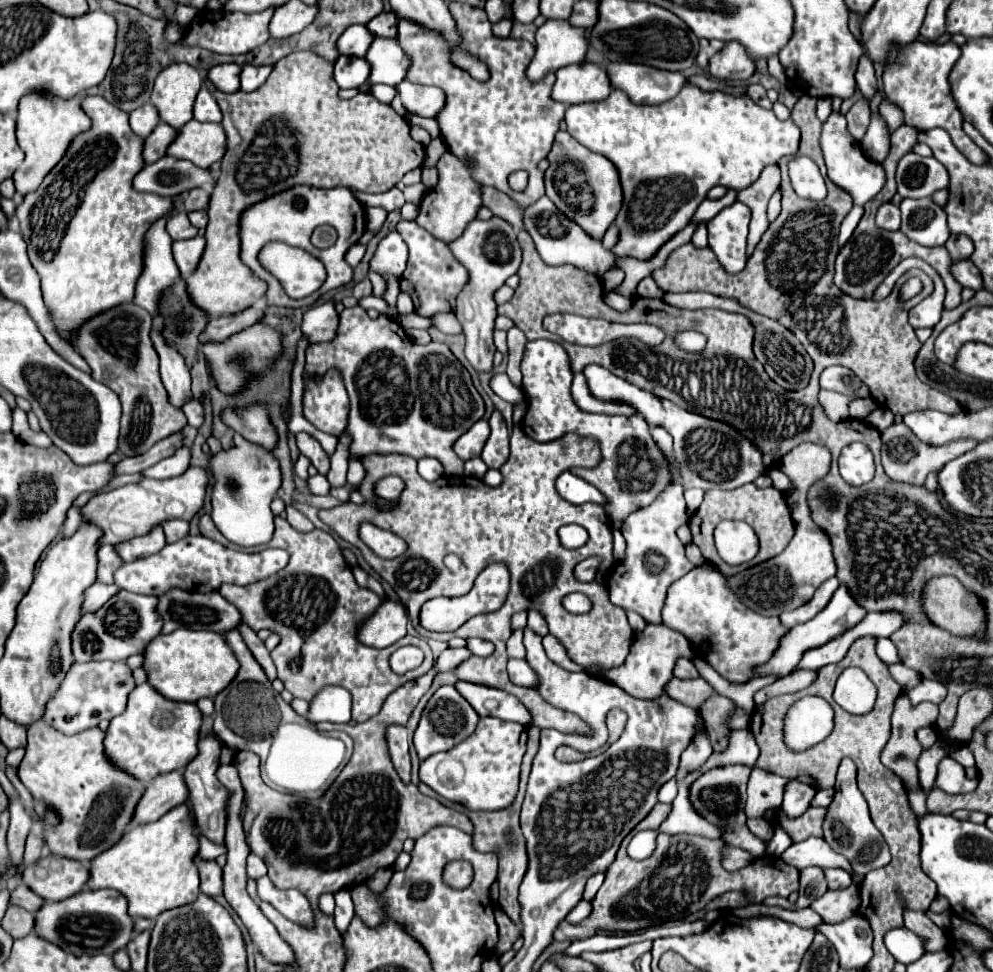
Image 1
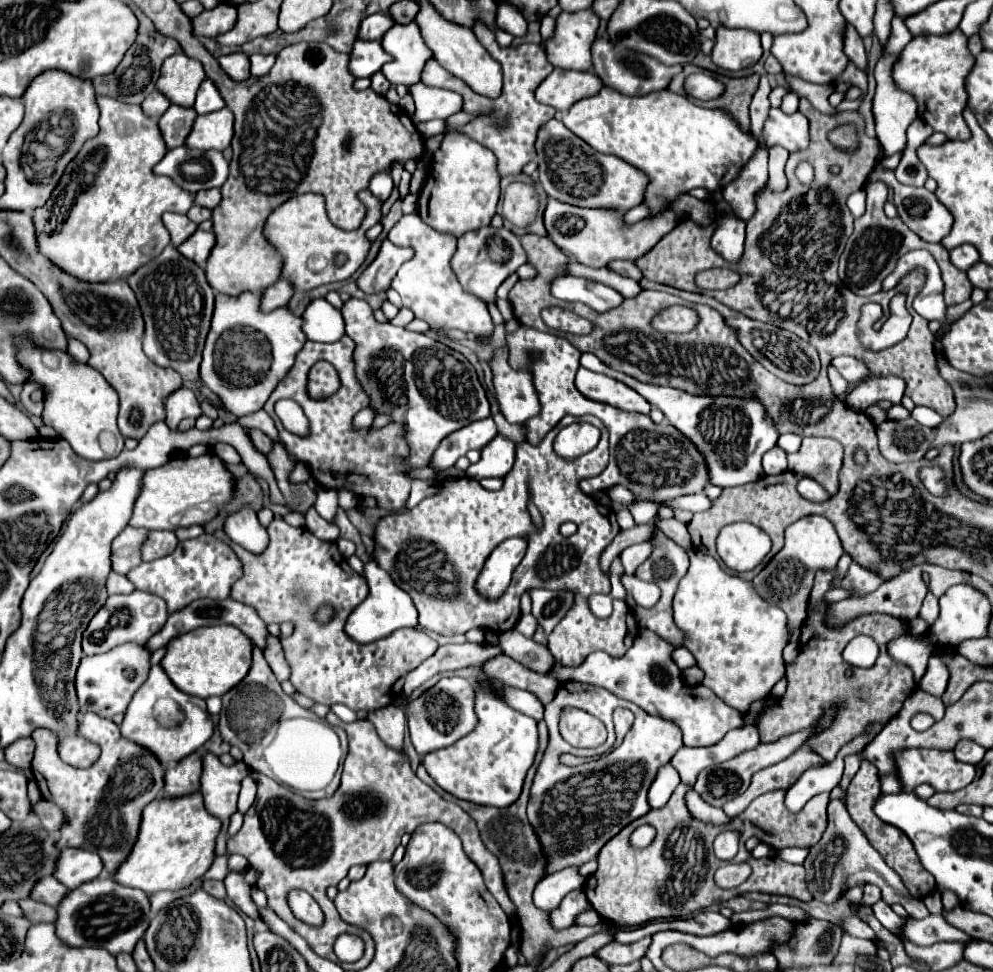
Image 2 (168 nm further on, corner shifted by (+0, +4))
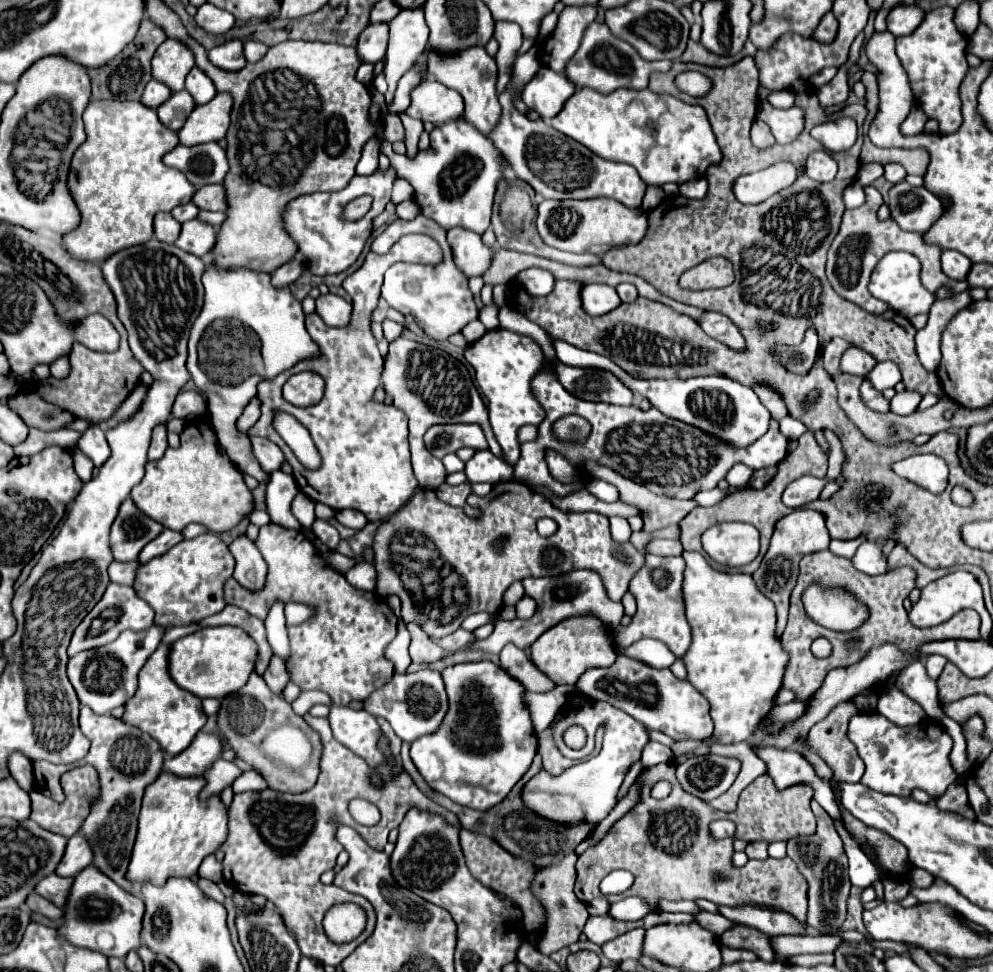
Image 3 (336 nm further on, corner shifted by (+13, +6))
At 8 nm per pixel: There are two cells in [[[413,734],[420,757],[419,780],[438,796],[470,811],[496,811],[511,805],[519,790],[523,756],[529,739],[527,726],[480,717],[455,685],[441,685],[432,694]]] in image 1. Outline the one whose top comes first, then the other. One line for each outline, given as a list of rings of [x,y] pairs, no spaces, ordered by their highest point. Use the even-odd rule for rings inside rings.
[[[441,685],[439,689],[432,694],[427,702],[419,720],[418,728],[413,734],[413,745],[416,747],[417,755],[420,761],[425,761],[431,755],[441,751],[448,751],[454,746],[459,745],[474,733],[480,716],[474,711],[468,701],[461,697],[455,685]]]
[[[482,717],[470,735],[454,748],[431,755],[421,762],[419,780],[438,796],[470,811],[496,811],[511,805],[519,790],[523,756],[529,739],[527,726]]]

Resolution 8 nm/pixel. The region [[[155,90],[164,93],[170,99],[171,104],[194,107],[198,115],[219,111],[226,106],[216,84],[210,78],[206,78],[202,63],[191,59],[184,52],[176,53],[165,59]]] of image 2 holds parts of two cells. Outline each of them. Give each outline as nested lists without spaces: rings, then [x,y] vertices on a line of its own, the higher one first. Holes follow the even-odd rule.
[[[184,52],[176,53],[171,57],[167,57],[163,62],[155,90],[164,93],[170,99],[171,104],[193,107],[197,89],[204,78],[206,78],[204,66],[200,61],[191,59]]]
[[[204,78],[204,81],[202,81],[197,89],[197,96],[193,106],[198,115],[219,111],[219,109],[225,106],[224,98],[218,92],[216,84],[210,78]]]

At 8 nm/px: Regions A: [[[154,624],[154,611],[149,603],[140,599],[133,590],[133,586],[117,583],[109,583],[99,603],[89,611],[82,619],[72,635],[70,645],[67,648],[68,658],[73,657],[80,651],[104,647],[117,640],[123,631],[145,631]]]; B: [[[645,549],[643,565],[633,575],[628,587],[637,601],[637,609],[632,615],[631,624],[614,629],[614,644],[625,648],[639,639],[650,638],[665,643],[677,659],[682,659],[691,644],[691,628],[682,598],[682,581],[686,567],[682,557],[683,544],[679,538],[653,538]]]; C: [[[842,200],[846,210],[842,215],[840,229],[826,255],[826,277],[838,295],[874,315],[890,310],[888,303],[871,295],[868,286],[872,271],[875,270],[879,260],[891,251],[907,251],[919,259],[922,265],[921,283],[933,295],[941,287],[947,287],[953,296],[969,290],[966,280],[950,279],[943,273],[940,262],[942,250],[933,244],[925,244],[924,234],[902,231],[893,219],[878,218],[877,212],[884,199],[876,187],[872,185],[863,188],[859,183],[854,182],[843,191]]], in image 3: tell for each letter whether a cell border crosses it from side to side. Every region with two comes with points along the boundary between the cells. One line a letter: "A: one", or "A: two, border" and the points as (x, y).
A: one
B: two, border (646, 554), (655, 553), (681, 556)
C: two, border (864, 188), (864, 200), (862, 203), (855, 208), (848, 208), (846, 210)

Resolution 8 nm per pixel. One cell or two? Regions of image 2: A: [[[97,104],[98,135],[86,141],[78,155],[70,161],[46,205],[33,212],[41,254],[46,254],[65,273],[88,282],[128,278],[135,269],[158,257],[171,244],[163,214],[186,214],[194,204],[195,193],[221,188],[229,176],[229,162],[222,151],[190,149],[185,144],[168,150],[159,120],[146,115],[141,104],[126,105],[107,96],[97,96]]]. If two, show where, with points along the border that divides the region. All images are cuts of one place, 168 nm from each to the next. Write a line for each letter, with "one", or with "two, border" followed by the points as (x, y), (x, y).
A: two, border (168, 150), (153, 166), (153, 170), (157, 174), (169, 176), (193, 195)

